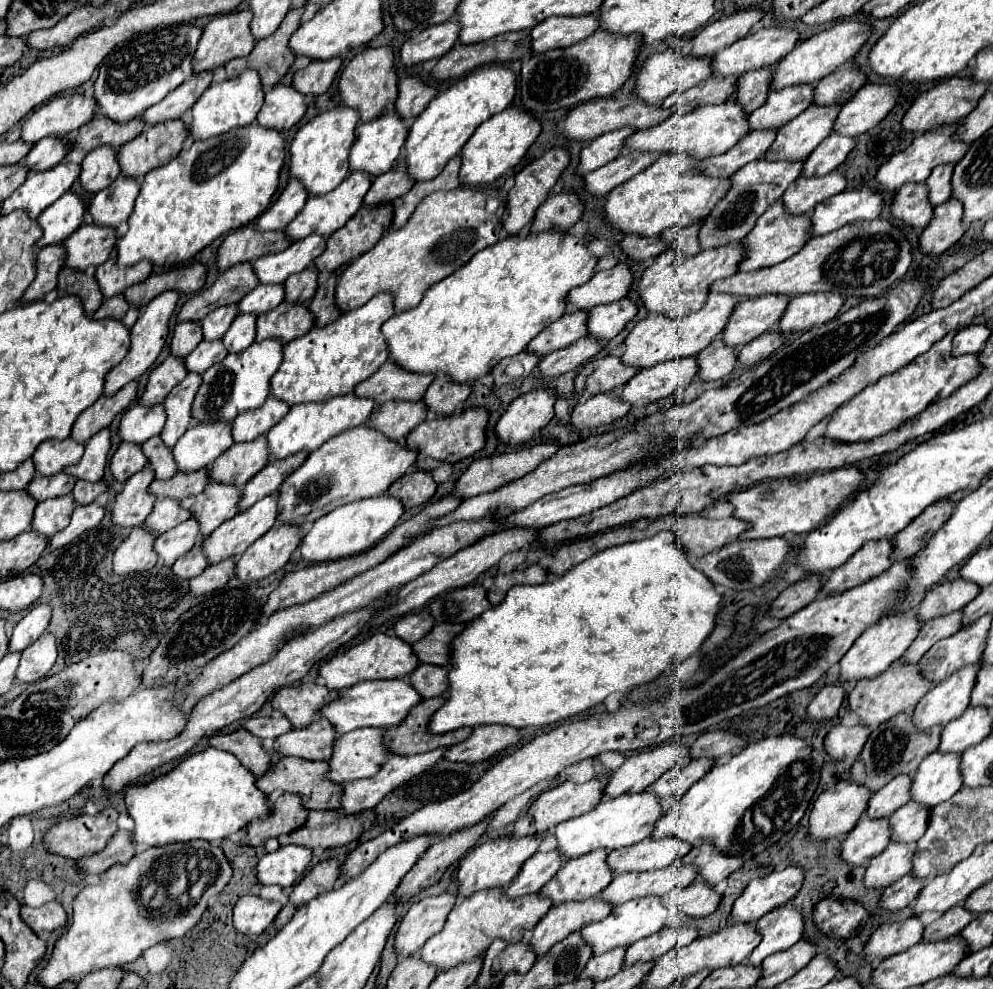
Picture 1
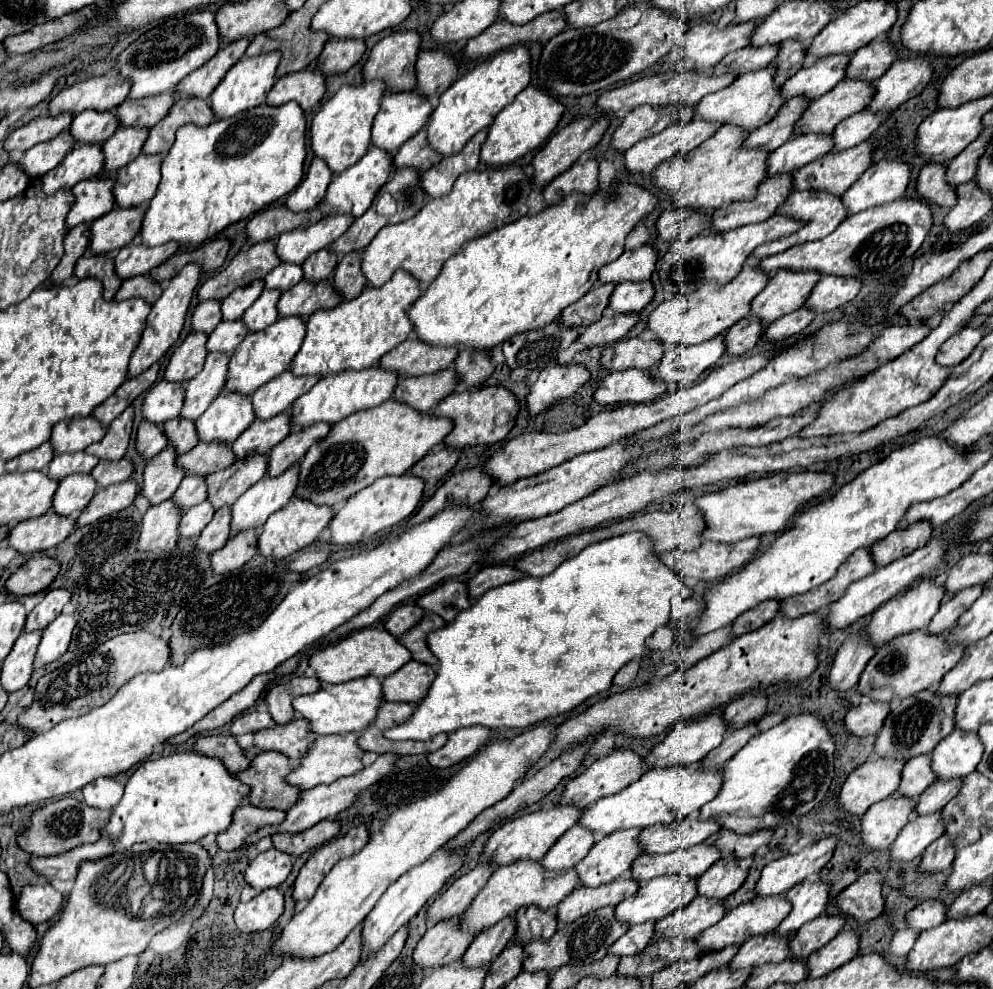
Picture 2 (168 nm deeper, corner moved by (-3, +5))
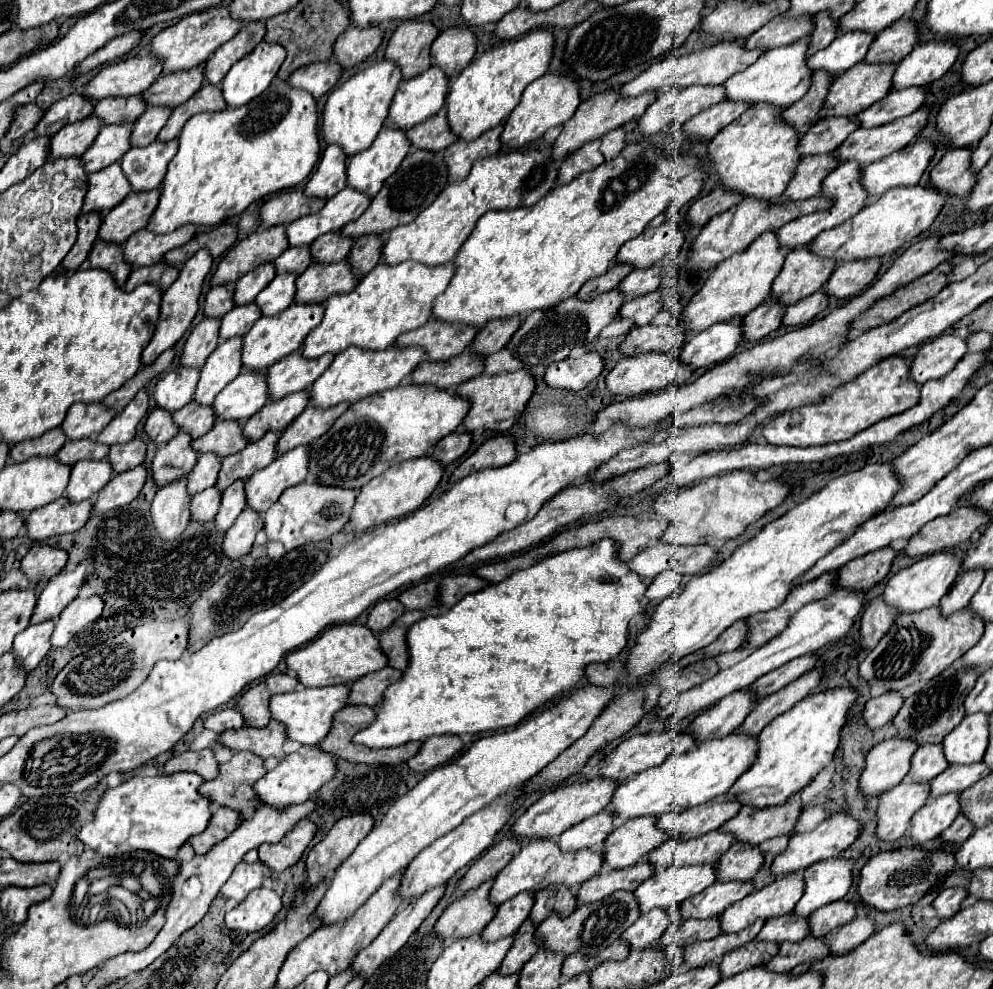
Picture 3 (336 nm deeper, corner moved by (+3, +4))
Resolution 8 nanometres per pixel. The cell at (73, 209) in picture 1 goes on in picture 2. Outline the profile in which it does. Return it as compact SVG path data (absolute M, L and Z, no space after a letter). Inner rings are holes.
M95 178L83 180L71 188L73 192L73 206L67 214L67 228L75 228L83 222L93 222L113 210L115 200L111 194L113 180L111 178Z

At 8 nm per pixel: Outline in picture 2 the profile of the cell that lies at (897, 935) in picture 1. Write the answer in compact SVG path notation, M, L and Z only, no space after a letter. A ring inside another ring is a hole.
M925 900L917 904L911 912L907 912L905 922L909 928L915 928L919 932L935 928L945 922L945 906L939 900Z

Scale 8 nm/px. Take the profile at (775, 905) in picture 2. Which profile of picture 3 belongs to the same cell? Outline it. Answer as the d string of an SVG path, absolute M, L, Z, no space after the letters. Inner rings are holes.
M789 873L785 877L777 877L773 883L765 885L735 901L729 909L725 909L721 919L723 933L737 933L755 923L755 919L779 917L793 911L793 905L801 899L803 893L801 873Z

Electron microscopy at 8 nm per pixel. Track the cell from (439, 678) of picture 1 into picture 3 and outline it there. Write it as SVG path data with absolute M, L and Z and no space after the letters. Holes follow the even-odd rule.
M385 667L375 673L367 673L365 677L359 677L349 685L349 697L347 705L367 705L367 707L379 707L383 691L393 683L401 679L401 671Z

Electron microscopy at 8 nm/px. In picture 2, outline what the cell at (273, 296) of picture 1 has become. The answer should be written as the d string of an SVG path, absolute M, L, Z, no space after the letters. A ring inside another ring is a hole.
M279 264L273 272L265 276L265 290L291 290L297 282L301 282L303 270L297 264Z

